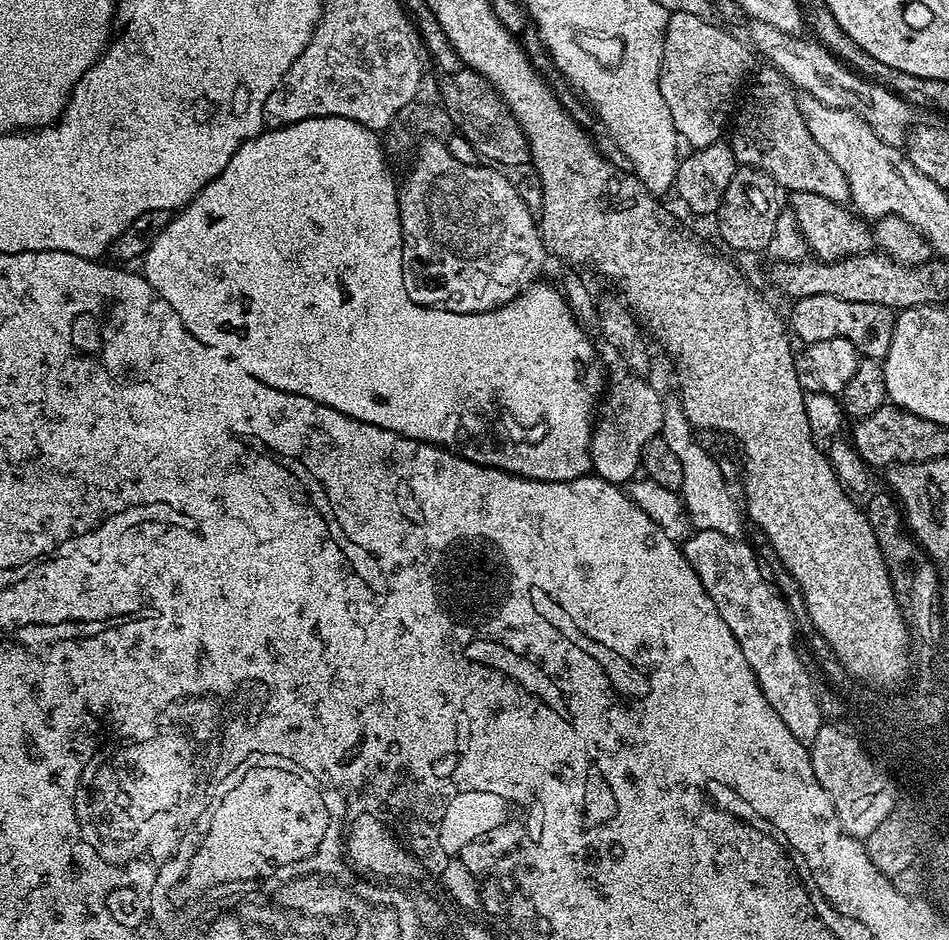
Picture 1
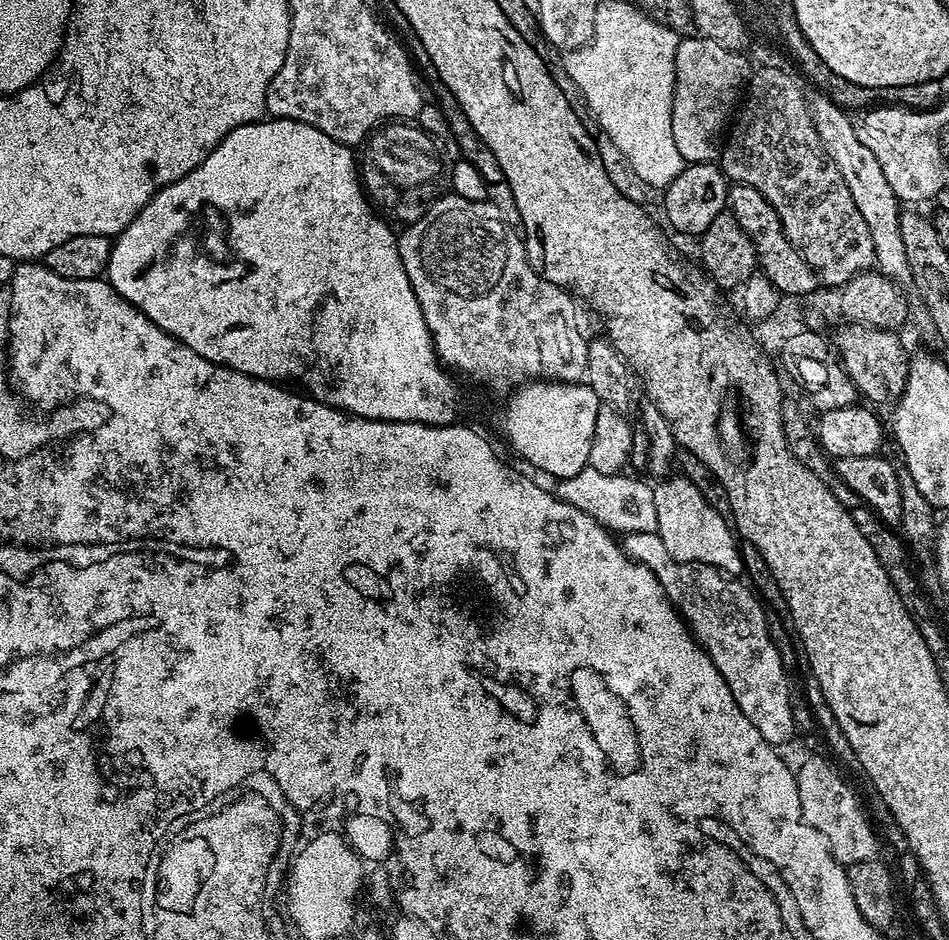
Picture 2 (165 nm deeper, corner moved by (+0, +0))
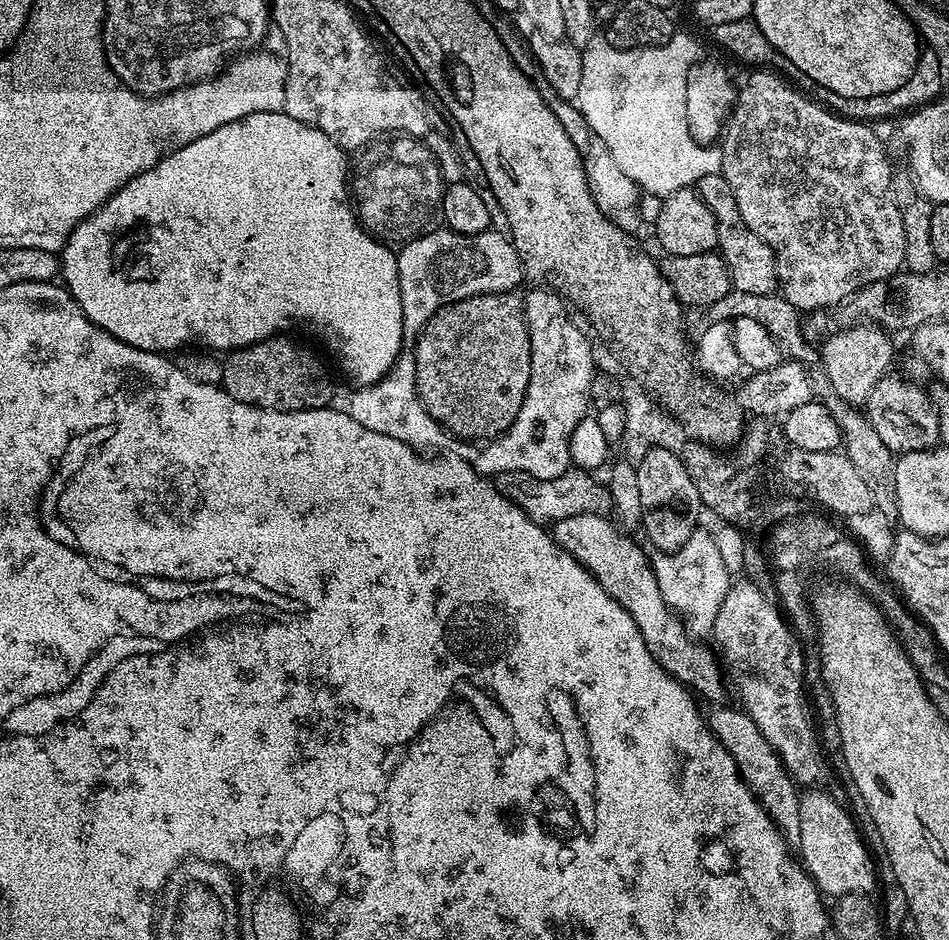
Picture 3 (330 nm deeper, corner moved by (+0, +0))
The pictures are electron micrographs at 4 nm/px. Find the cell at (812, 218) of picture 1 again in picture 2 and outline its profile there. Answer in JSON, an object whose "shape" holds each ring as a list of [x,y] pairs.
{"shape":[[[733,183],[728,189],[727,207],[754,242],[758,268],[763,276],[785,297],[810,297],[818,288],[816,271],[802,259],[800,251],[788,241],[778,214],[766,197],[754,190],[754,186]]]}

